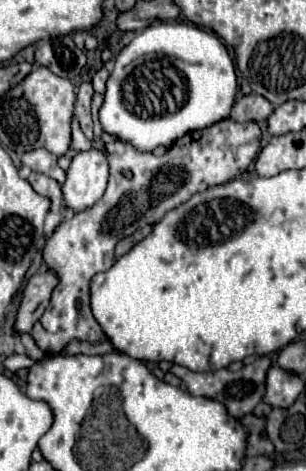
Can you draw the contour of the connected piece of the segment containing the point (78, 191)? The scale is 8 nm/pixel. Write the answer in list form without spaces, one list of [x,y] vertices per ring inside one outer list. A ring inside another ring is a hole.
[[[89,149],[77,153],[63,183],[65,205],[73,211],[83,211],[105,193],[109,179],[109,161],[103,149]]]

